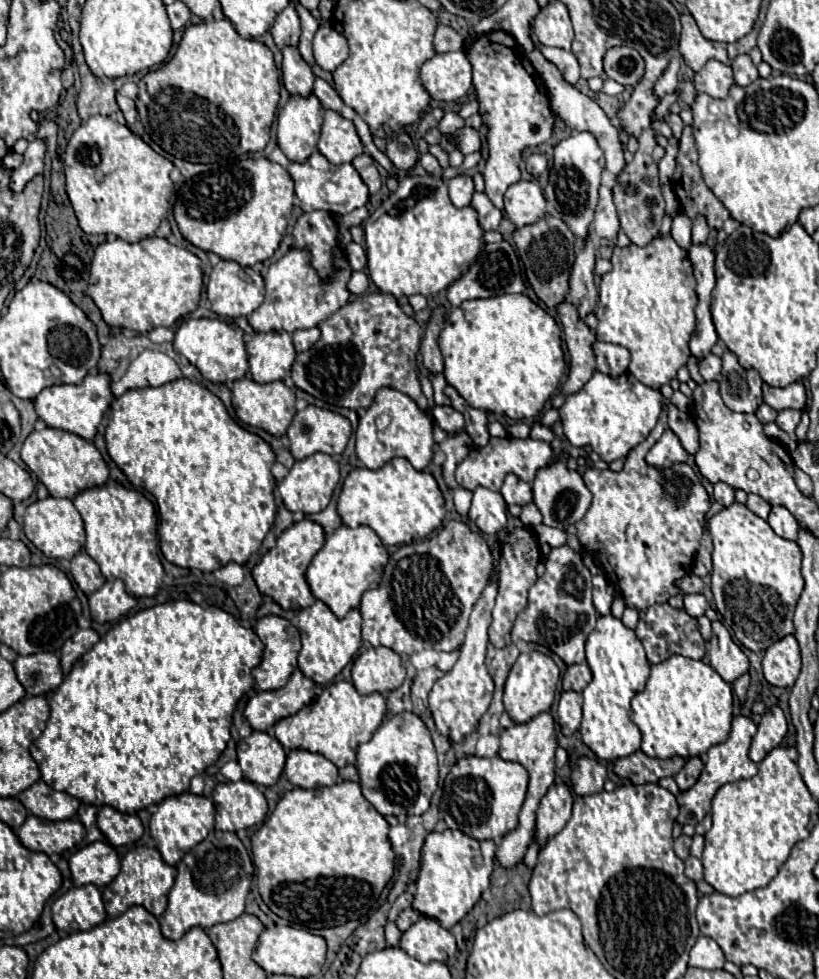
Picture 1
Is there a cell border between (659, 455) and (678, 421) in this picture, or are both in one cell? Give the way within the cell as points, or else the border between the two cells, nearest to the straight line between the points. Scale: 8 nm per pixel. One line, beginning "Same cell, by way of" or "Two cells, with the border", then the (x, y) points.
Two cells, with the border (668, 427), (678, 436), (682, 446), (689, 454)

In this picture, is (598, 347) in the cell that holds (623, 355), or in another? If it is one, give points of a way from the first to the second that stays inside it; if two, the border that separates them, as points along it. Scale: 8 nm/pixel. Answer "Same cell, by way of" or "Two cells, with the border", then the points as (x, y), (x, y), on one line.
Same cell, by way of (600, 347)

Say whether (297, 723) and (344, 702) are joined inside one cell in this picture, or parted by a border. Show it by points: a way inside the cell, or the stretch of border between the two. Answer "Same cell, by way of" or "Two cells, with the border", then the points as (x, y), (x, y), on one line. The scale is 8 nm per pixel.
Same cell, by way of (312, 716), (337, 716)

